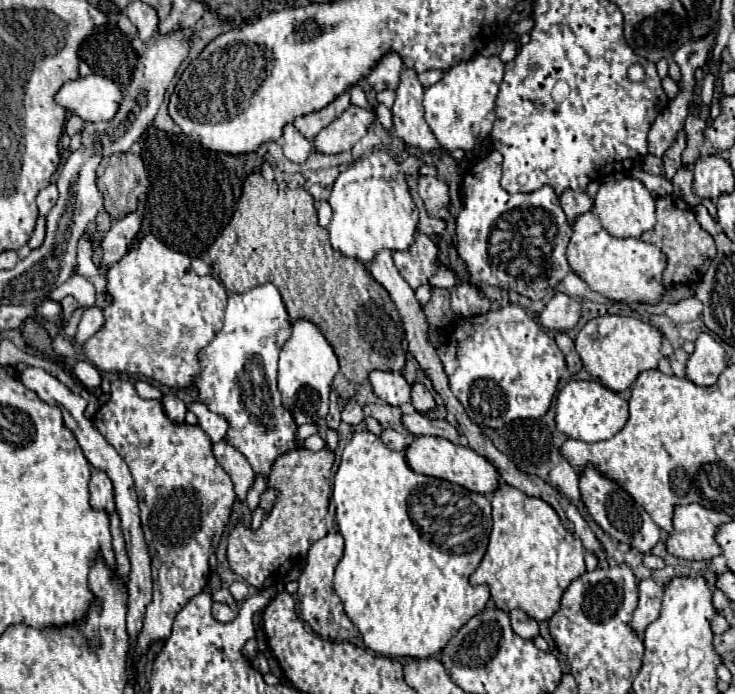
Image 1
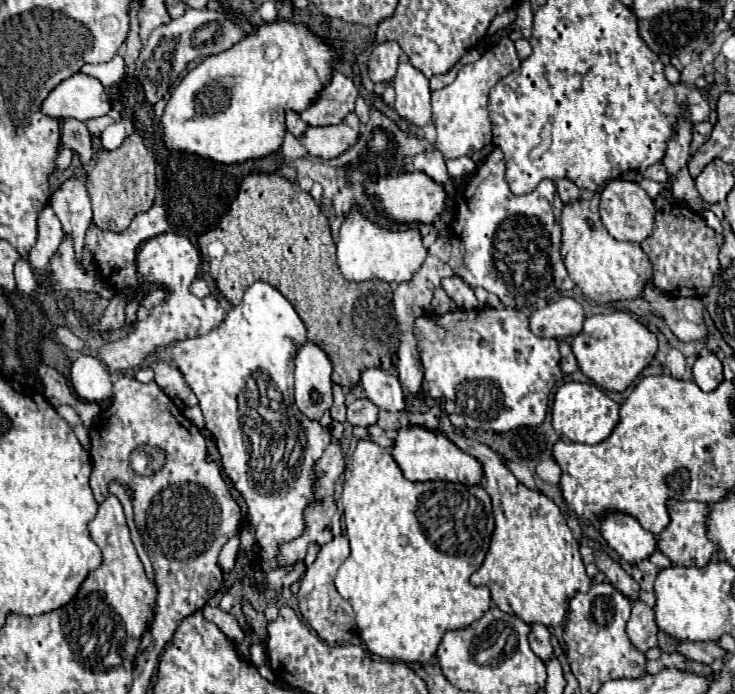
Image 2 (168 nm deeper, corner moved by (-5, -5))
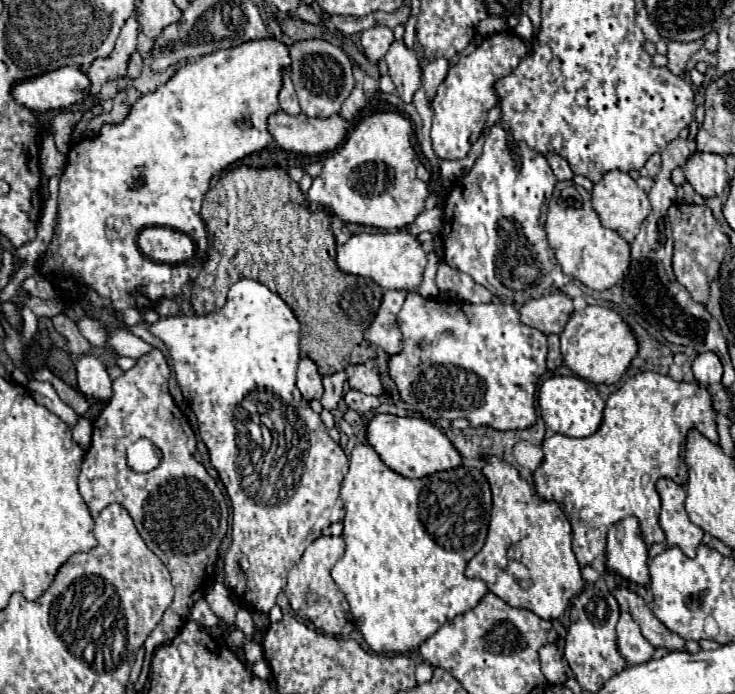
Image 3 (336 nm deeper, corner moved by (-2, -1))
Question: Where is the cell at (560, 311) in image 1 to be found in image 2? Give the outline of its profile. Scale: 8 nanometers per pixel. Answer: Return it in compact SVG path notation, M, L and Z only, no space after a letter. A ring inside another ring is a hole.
M561 297L529 317L529 327L539 337L553 337L557 341L575 337L583 329L583 307L571 299Z

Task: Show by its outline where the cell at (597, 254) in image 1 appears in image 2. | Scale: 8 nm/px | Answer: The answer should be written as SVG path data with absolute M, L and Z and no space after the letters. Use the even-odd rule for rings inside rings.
M599 197L565 203L561 211L561 257L573 283L595 303L637 299L647 281L653 279L649 257L637 243L611 239L599 219Z

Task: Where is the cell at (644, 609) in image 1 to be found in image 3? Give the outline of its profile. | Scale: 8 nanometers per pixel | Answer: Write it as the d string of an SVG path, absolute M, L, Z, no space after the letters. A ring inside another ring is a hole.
M628 611L620 615L616 631L618 631L618 649L628 661L628 665L646 663L654 655L654 647L644 639L638 623L632 619Z

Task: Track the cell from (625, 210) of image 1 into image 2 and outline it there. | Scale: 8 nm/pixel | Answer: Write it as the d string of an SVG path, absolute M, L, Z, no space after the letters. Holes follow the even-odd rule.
M615 179L615 181L607 183L605 189L603 189L603 193L601 193L599 213L601 213L603 225L607 227L607 231L611 233L611 237L615 237L617 241L641 243L643 239L647 239L653 233L655 205L653 205L651 197L637 183L633 183L633 181Z

